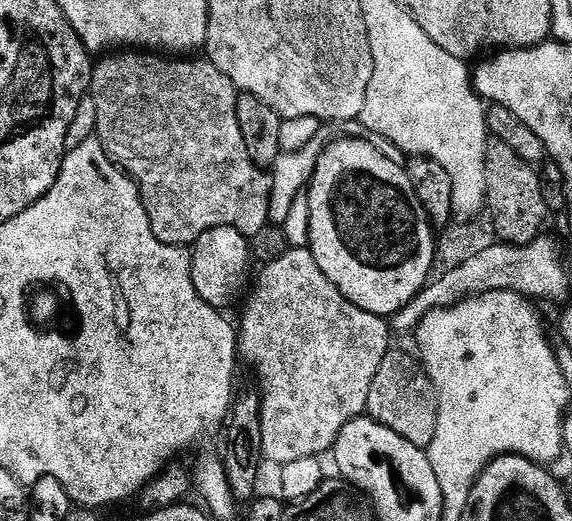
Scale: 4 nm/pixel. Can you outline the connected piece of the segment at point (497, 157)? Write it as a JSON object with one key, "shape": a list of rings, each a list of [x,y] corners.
{"shape":[[[506,138],[487,141],[487,198],[486,207],[491,208],[495,219],[495,232],[505,244],[532,244],[544,229],[543,219],[547,216],[547,200],[539,185],[539,176],[534,167],[515,152]]]}

